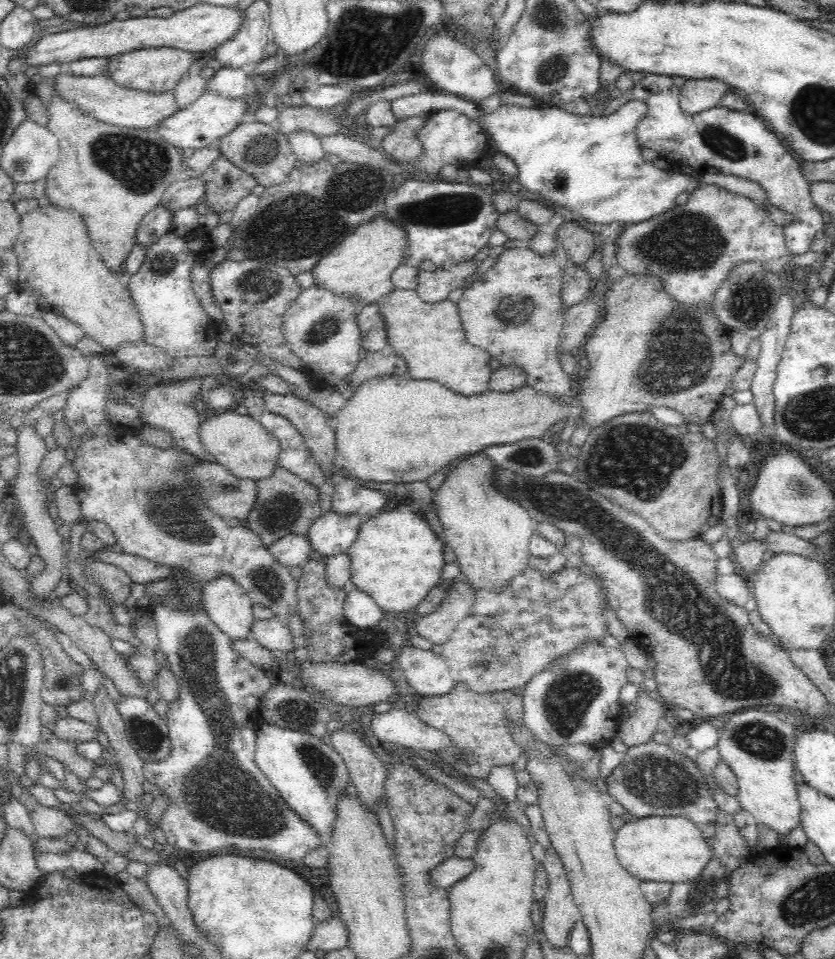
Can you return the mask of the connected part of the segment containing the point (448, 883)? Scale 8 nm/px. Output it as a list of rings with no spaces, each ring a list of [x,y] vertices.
[[[448,857],[427,872],[427,882],[434,888],[448,889],[460,882],[472,869],[473,862],[469,858]]]

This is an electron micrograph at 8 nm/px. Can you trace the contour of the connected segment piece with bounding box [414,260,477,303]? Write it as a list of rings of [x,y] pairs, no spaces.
[[[471,260],[452,264],[446,268],[437,268],[435,271],[427,272],[419,270],[417,272],[416,294],[420,300],[428,303],[437,303],[446,299],[447,294],[460,287],[462,280],[474,272]]]

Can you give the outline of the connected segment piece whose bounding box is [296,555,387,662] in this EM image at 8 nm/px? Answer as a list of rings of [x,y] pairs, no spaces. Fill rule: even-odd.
[[[310,556],[309,560],[302,566],[304,571],[302,579],[297,584],[297,596],[301,616],[305,618],[307,629],[304,636],[298,642],[300,644],[313,644],[308,653],[308,660],[313,662],[360,662],[366,654],[375,652],[378,647],[386,646],[387,640],[382,639],[376,630],[358,630],[347,623],[343,615],[345,604],[344,590],[330,589],[326,585],[326,562],[327,558]]]

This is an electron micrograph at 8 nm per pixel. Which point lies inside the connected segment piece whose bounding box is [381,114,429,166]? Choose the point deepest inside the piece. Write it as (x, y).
(400, 142)

